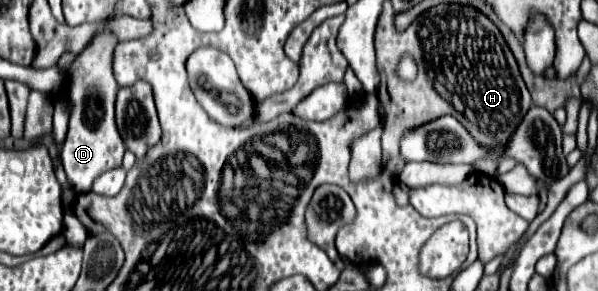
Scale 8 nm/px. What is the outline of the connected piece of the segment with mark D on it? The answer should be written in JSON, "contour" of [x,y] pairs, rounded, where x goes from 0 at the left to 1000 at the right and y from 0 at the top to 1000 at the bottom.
{"contour":[[[176,93],[159,134],[125,196],[115,258],[115,347],[122,354],[115,457],[102,505],[102,546],[112,615],[125,643],[125,663],[149,663],[152,629],[172,595],[202,574],[209,498],[192,436],[192,326],[199,292],[189,265],[189,175],[196,127]]]}

